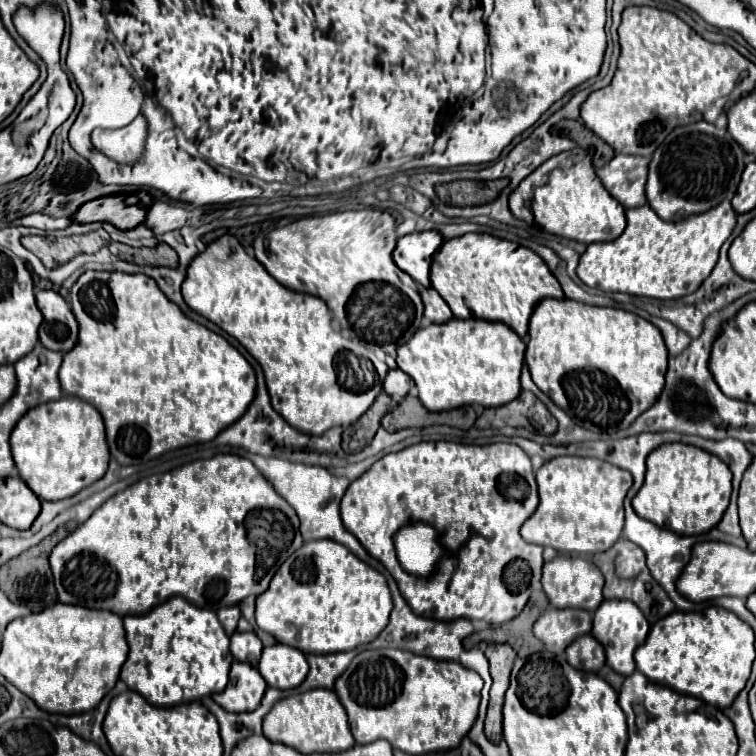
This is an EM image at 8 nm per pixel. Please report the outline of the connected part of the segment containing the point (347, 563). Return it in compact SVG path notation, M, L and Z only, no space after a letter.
M330 539L308 541L276 571L270 587L256 599L256 623L268 631L276 641L296 647L304 653L338 653L350 651L358 645L374 641L388 625L392 611L392 597L382 573L354 557L344 545Z

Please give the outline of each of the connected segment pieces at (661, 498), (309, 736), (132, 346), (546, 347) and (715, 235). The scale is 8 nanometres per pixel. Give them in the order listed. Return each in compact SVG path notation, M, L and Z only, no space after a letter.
M666 443L646 459L646 479L632 499L632 507L638 517L658 527L666 527L678 535L700 535L718 525L730 501L730 491L732 473L724 461L692 445Z
M312 689L302 695L292 695L278 701L264 717L264 735L270 741L294 747L302 755L310 753L338 753L350 749L356 741L348 727L346 709L332 689Z
M86 271L78 277L78 281L72 285L70 289L70 307L72 313L78 321L80 333L78 333L78 345L74 345L74 349L70 349L70 353L64 355L62 367L60 367L60 387L66 395L74 395L90 405L94 405L98 409L98 413L104 417L104 425L106 425L106 441L108 441L108 449L110 455L120 463L120 465L138 465L138 463L148 463L150 459L178 449L178 447L186 447L198 441L210 441L214 439L222 429L226 429L230 423L238 421L238 417L242 417L242 413L248 409L250 401L254 399L254 389L256 389L256 375L250 367L250 363L220 335L208 331L202 325L196 325L194 321L190 321L156 285L154 279L146 277L146 275L128 275L128 273L108 273L108 271Z
M542 299L530 317L526 365L532 381L576 425L596 433L626 429L656 401L660 387L664 387L666 361L668 351L662 341L662 333L658 333L658 329L646 319L622 309L592 307L572 299Z
M730 201L706 213L670 223L662 221L648 205L626 209L626 229L608 243L590 243L580 257L576 275L604 293L630 293L654 299L678 299L694 293L718 261L722 243L736 225Z

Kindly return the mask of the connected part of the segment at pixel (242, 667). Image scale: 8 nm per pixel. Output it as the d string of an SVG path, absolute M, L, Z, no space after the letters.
M234 661L230 669L228 687L222 693L216 693L214 701L230 713L254 711L260 705L264 691L266 691L266 681L258 673L258 669L248 663Z

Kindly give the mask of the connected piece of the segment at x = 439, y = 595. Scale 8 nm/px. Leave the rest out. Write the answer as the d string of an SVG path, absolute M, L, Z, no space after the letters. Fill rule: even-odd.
M438 441L438 443L418 443L418 445L406 447L398 453L390 453L390 455L384 455L382 459L378 459L364 475L360 475L356 481L350 483L350 487L346 489L342 503L340 503L340 515L342 515L344 527L364 545L364 549L374 559L378 559L390 571L390 575L398 583L402 597L406 597L406 603L414 609L414 613L418 613L422 617L436 619L436 621L452 621L452 619L464 617L464 619L482 619L490 625L500 625L504 621L510 621L512 617L516 617L524 609L524 605L530 597L530 581L534 575L532 569L542 567L542 547L526 543L520 535L522 523L536 511L536 507L538 507L538 489L536 489L536 481L534 481L534 471L532 471L528 455L518 445L492 443L492 445L480 447L480 445L458 445L458 443ZM408 521L426 521L428 525L434 525L434 529L438 529L438 535L442 537L442 545L446 545L446 557L442 557L442 573L438 573L438 577L434 577L434 581L422 581L422 577L410 577L410 573L402 573L402 565L398 565L398 559L394 557L394 533L402 525L408 525Z

